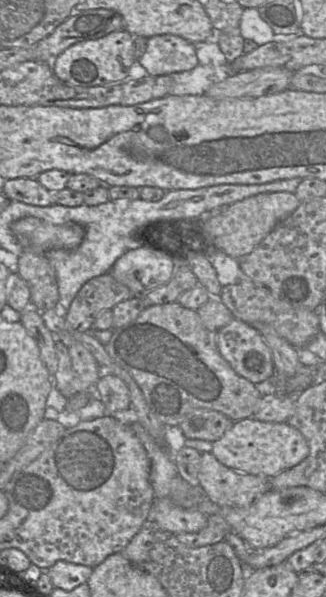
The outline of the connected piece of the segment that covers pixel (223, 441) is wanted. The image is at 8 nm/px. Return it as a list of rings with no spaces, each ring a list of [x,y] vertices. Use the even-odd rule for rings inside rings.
[[[249,417],[233,422],[225,434],[213,442],[212,454],[233,470],[271,479],[305,460],[309,445],[303,434],[287,422],[266,422]]]

